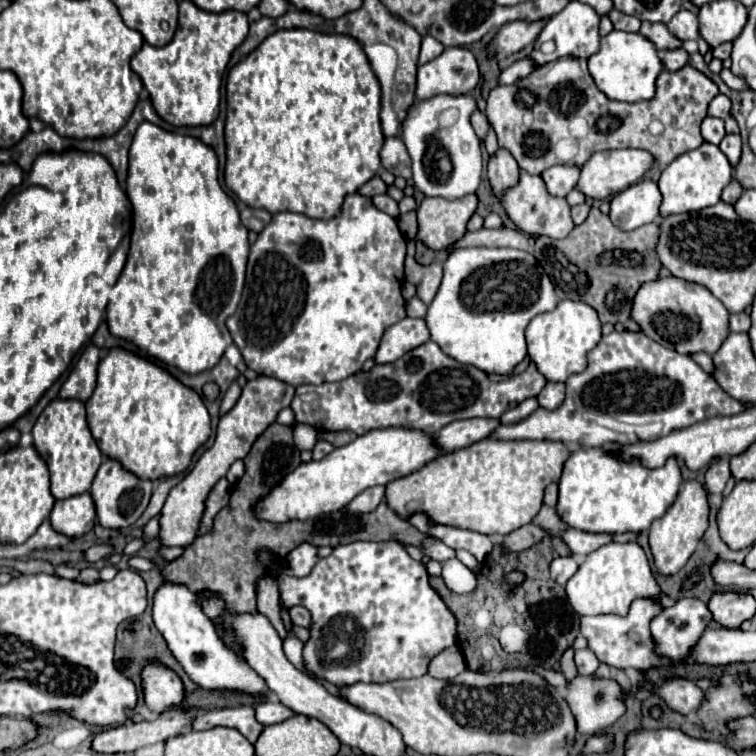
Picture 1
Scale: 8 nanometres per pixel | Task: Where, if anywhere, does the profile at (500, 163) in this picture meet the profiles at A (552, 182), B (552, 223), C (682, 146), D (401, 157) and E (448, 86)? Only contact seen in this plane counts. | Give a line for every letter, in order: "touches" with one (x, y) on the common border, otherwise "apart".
A: apart
B: touches (513, 186)
C: touches (512, 156)
D: apart
E: apart

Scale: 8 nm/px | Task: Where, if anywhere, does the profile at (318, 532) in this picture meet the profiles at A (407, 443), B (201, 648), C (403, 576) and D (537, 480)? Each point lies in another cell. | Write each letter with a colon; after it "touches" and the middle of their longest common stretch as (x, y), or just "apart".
A: touches (292, 519)
B: touches (182, 583)
C: touches (367, 540)
D: touches (395, 510)

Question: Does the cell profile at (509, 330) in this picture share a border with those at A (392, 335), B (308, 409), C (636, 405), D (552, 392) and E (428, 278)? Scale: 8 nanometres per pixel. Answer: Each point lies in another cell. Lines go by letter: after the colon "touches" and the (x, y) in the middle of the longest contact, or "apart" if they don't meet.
A: touches (427, 328)
B: touches (456, 359)
C: apart
D: apart
E: touches (439, 284)

